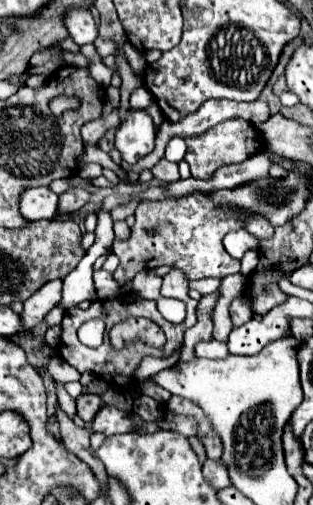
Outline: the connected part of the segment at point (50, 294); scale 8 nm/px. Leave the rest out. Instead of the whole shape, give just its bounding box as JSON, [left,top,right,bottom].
[20,280,62,328]

